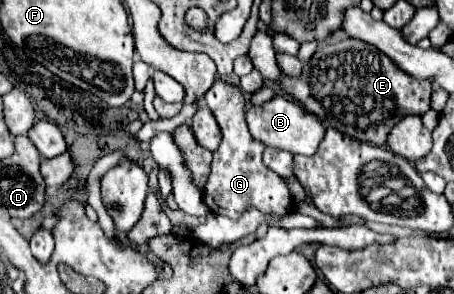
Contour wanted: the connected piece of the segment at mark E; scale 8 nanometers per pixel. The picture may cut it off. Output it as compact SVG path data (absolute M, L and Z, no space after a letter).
M342 39L322 45L304 65L300 77L284 77L280 87L314 113L324 127L382 147L400 119L406 115L424 115L430 109L432 83L432 79L410 77L388 55L364 41Z

